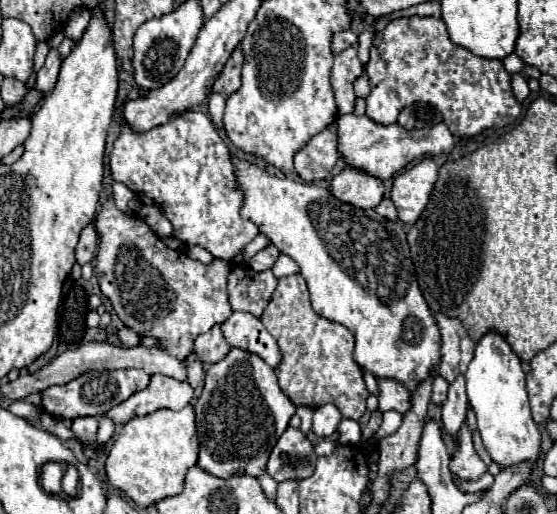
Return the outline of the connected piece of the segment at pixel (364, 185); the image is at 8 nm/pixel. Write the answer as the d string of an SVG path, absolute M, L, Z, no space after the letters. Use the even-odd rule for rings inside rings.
M345 167L339 175L333 177L331 193L359 209L371 209L377 207L377 203L383 199L385 185L375 175L369 175L357 167Z

